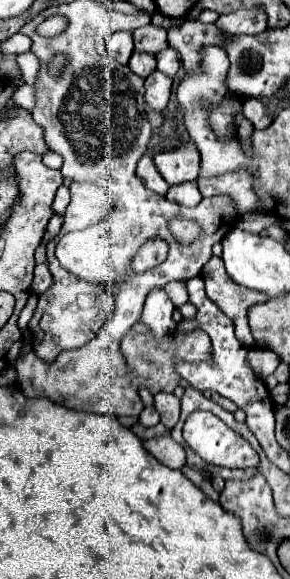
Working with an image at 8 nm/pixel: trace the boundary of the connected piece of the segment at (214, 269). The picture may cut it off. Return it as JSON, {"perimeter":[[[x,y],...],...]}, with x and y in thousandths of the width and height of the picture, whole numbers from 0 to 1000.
{"perimeter":[[[734,442],[700,459],[693,477],[707,484],[721,518],[734,525],[748,525],[769,535],[769,542],[803,553],[810,577],[831,587],[831,594],[872,594],[872,601],[879,601],[879,587],[872,587],[859,560],[852,560],[852,532],[866,532],[872,525],[914,522],[921,511],[900,504],[866,504],[859,497],[810,491],[783,477],[769,449],[748,442]]]}

